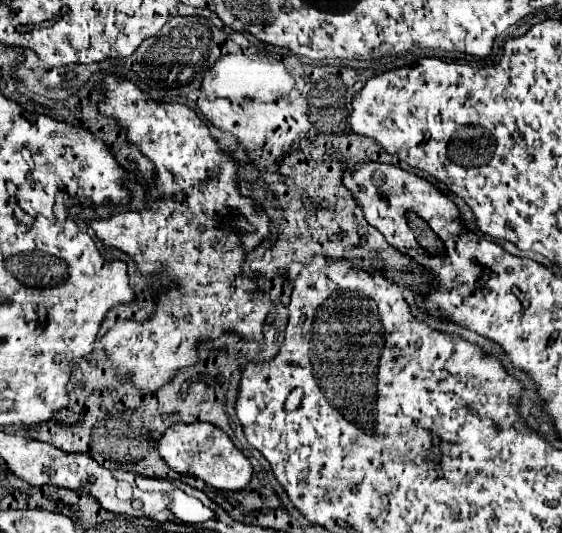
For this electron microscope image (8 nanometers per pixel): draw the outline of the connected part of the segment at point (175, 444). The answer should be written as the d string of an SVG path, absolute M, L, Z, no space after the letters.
M194 422L194 424L174 424L170 426L160 438L158 438L158 454L164 456L164 462L178 474L190 474L194 478L204 480L206 484L218 488L218 490L244 490L252 478L252 464L248 462L248 458L232 444L232 440L214 424L206 424L206 422Z

